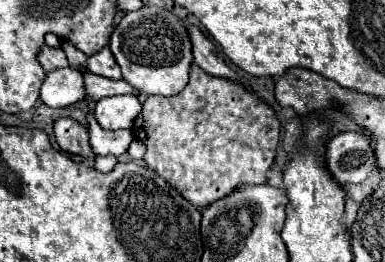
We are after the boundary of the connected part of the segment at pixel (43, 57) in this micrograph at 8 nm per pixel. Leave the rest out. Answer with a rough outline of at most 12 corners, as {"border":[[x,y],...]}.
{"border":[[62,49],[40,51],[40,63],[46,71],[68,67]]}

